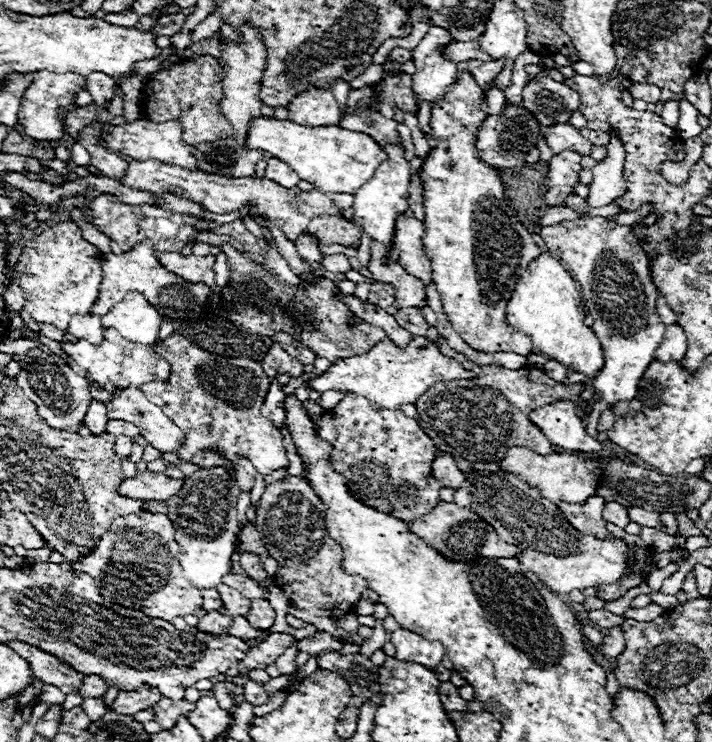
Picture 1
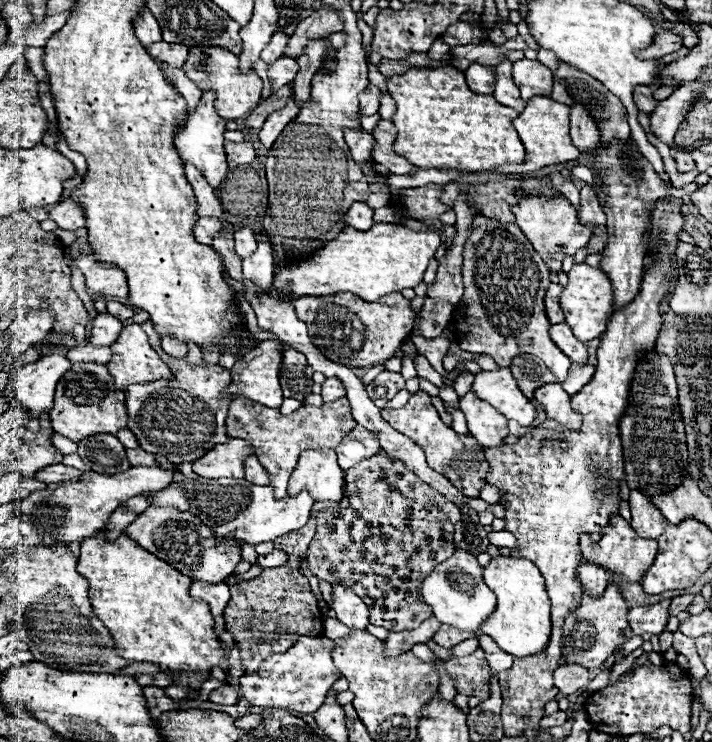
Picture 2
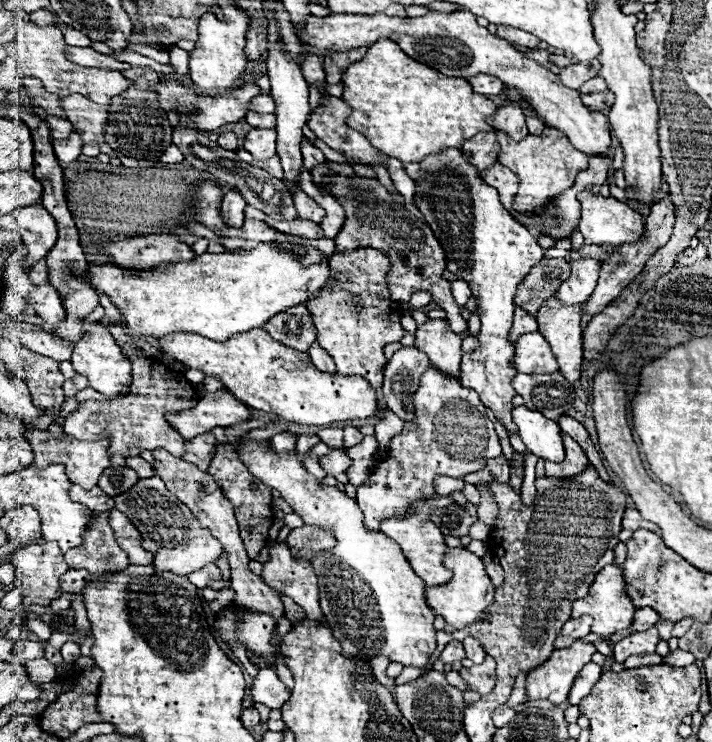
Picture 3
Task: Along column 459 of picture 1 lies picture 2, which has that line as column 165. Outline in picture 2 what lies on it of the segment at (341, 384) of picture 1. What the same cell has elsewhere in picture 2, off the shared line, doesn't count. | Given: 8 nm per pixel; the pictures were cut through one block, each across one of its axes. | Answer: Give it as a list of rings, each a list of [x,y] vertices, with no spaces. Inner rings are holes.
[[[138,324],[126,326],[110,348],[114,356],[108,362],[108,370],[114,376],[118,390],[124,390],[130,384],[174,378],[172,370],[152,350],[146,332]]]

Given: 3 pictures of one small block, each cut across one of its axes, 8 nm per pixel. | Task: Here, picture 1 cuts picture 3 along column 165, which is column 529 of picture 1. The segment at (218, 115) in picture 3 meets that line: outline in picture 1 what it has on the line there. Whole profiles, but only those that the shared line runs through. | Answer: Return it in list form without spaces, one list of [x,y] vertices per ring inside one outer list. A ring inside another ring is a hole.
[[[534,76],[524,86],[522,100],[542,126],[568,122],[570,114],[580,106],[580,94],[548,76]]]

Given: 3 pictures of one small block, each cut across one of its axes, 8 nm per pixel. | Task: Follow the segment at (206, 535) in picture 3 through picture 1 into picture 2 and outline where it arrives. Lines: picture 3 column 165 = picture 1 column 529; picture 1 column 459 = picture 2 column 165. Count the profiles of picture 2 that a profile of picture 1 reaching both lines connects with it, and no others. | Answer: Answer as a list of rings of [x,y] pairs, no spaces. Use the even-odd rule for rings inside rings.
[[[184,478],[182,482],[174,482],[168,488],[148,494],[152,496],[154,506],[176,506],[180,510],[188,510],[204,524],[210,524],[212,532],[216,536],[234,536],[238,544],[260,544],[268,542],[272,538],[282,536],[284,532],[294,532],[302,526],[306,526],[310,518],[310,510],[314,506],[314,498],[310,496],[308,490],[302,490],[296,496],[286,496],[276,500],[274,498],[274,488],[272,486],[256,486],[250,484],[248,480],[188,480]]]

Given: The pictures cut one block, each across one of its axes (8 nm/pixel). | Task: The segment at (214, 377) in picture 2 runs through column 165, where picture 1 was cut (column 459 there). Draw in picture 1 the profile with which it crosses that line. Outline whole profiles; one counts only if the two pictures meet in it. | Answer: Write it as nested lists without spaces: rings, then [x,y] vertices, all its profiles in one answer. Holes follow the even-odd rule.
[[[438,336],[436,344],[444,356],[450,356],[472,370],[476,376],[472,380],[452,380],[448,382],[448,396],[420,396],[416,410],[420,414],[418,424],[424,434],[428,434],[436,448],[460,456],[468,462],[496,462],[502,460],[508,448],[526,446],[538,454],[552,454],[552,442],[530,422],[530,412],[558,400],[576,400],[582,392],[582,384],[562,384],[540,368],[524,366],[518,370],[508,370],[502,366],[478,366],[470,362],[464,354],[452,350],[444,338]]]

